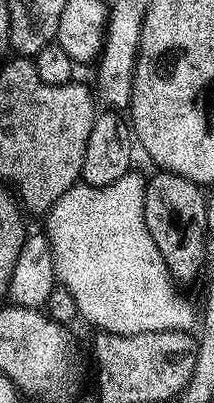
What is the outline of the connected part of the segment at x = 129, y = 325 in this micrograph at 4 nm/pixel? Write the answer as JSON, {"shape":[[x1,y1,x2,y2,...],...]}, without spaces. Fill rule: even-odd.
{"shape":[[131,172,104,188,85,184,73,186,56,200,44,218,44,233,50,241,57,281,72,294,79,315,107,334,143,334,189,327,190,310,174,295,176,288,164,264,164,256,160,256,144,220,146,183,145,177]]}

